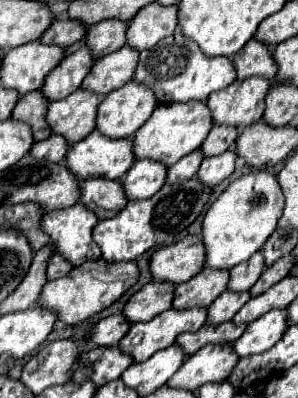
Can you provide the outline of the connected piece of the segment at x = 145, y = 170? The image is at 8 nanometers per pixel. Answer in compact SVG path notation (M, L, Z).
M133 163L131 169L125 173L125 177L121 179L127 199L147 199L155 195L163 187L165 173L167 173L167 167L159 167L159 163Z

